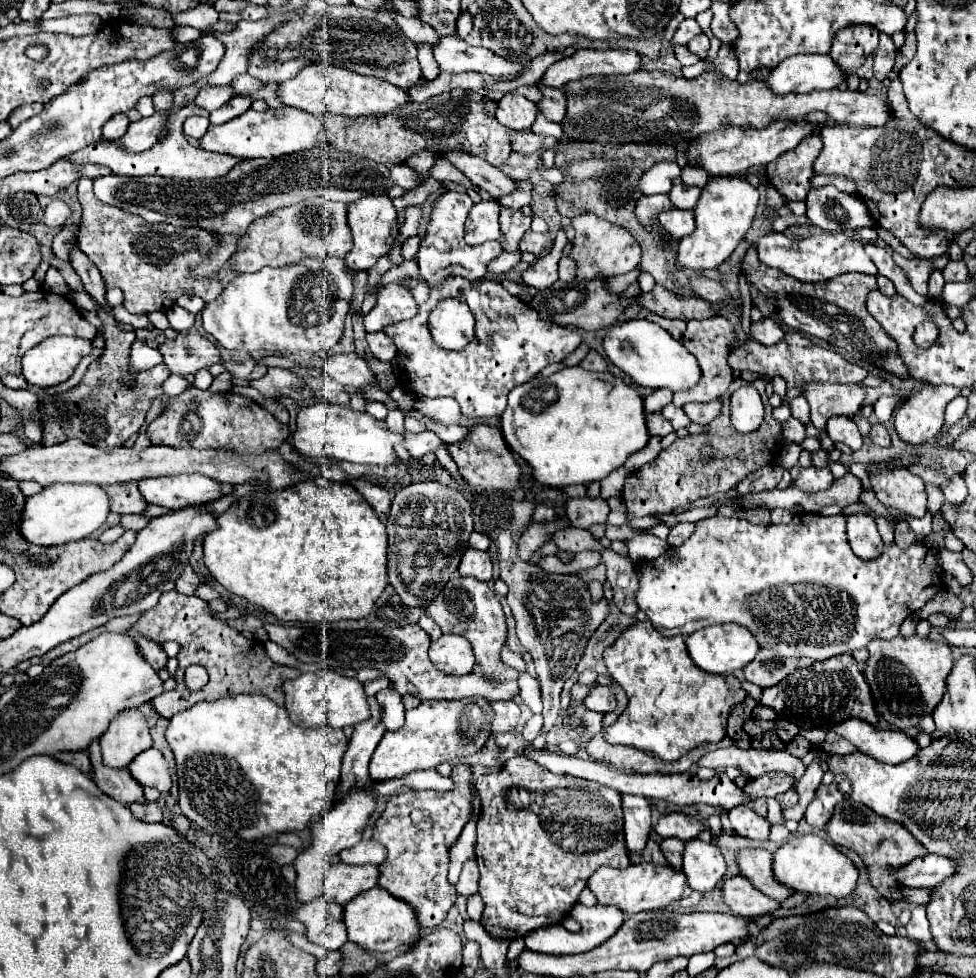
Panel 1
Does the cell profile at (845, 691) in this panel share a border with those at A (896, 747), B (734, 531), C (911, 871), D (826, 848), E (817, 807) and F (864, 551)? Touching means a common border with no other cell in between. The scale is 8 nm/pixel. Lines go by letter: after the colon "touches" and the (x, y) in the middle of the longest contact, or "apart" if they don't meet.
A: touches (854, 717)
B: touches (831, 656)
C: apart
D: apart
E: apart
F: apart

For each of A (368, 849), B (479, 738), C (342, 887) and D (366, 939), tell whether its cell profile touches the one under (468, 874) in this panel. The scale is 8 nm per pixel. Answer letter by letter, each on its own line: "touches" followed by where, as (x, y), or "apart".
A: apart
B: apart
C: apart
D: apart

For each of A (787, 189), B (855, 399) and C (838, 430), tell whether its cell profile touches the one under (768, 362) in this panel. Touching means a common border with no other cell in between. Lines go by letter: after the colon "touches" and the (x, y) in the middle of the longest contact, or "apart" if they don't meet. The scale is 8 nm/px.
A: apart
B: touches (829, 383)
C: apart

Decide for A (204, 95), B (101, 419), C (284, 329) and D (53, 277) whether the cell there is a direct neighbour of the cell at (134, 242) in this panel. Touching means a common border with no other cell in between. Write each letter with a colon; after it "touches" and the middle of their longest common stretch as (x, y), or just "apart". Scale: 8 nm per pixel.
A: apart
B: touches (93, 265)
C: touches (216, 297)
D: apart

